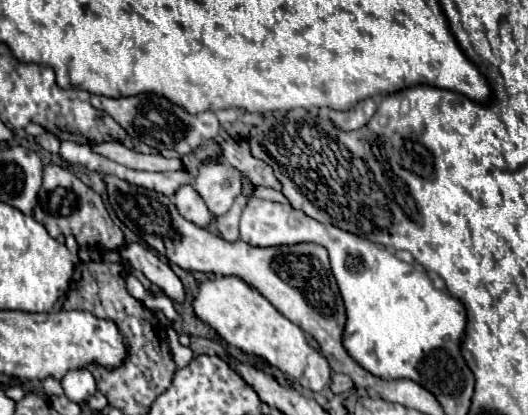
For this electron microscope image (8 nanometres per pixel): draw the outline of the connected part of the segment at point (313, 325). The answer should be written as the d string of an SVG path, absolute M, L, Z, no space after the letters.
M103 175L103 181L107 185L109 205L113 207L119 221L123 221L149 247L153 247L171 263L187 271L241 277L245 283L249 283L261 295L265 295L279 313L283 313L289 321L293 321L305 333L317 339L323 357L329 361L331 371L349 375L355 385L371 389L377 387L379 377L365 371L357 361L353 361L353 357L349 357L347 349L343 347L343 329L347 313L337 281L331 273L327 251L321 245L299 243L281 247L253 247L245 241L229 243L209 233L207 229L201 229L195 223L183 219L177 213L177 207L171 203L171 199L157 191L131 185L113 175Z

